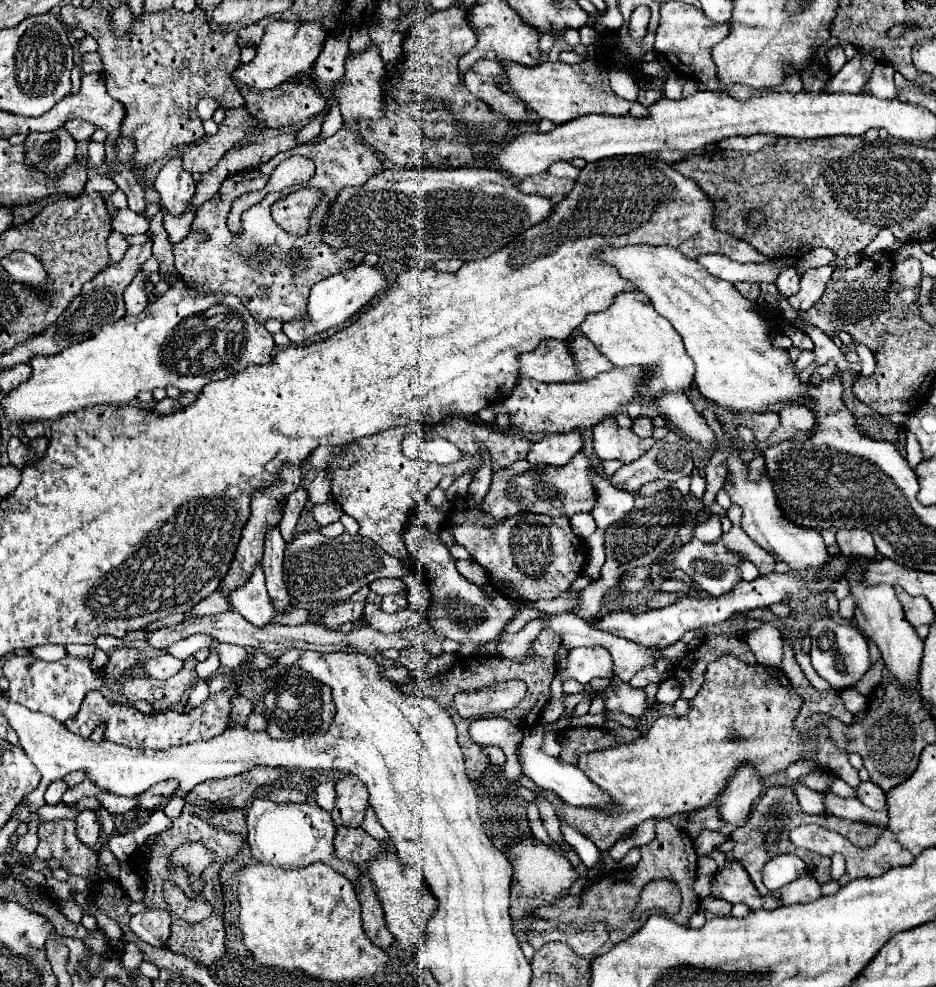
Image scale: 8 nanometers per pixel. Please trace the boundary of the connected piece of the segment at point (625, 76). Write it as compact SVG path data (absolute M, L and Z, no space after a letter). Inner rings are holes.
M608 69L609 83L611 89L627 100L637 100L637 92L639 92L639 80L637 76L623 69Z

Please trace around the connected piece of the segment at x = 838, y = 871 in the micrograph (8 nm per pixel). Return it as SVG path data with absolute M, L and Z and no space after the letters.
M833 854L831 860L833 860L833 864L831 864L831 878L839 880L843 876L843 872L845 872L845 858L841 854Z

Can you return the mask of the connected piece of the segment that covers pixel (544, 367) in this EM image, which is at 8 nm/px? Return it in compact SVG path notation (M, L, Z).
M545 340L535 352L519 356L521 378L533 378L539 382L581 382L579 370L571 360L567 342Z

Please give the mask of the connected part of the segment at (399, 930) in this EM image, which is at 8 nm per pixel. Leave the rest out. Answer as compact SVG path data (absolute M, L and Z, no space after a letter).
M381 854L379 858L375 858L369 868L367 868L367 876L371 880L371 884L375 886L377 892L377 900L383 908L385 914L385 922L389 932L395 936L397 944L411 956L417 956L417 948L425 942L427 934L427 922L431 918L431 914L435 912L435 898L427 886L427 882L423 880L423 874L417 868L411 868L409 864L403 864L397 854Z

